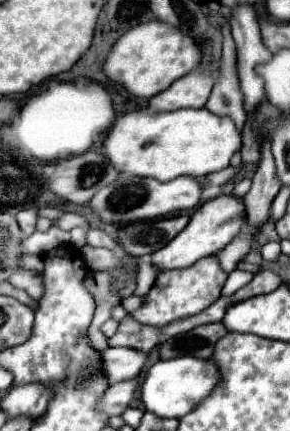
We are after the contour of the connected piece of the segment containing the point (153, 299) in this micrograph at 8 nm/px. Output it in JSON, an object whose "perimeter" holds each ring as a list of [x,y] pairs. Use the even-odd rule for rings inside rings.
{"perimeter":[[[213,256],[201,258],[189,268],[163,272],[163,274],[157,276],[153,288],[149,290],[147,304],[143,308],[135,310],[133,318],[137,322],[141,322],[141,324],[147,324],[147,326],[165,328],[171,322],[197,316],[201,310],[205,310],[209,304],[213,304],[219,298],[225,280],[227,280],[227,274],[219,268],[219,264],[217,264],[217,260]]]}

